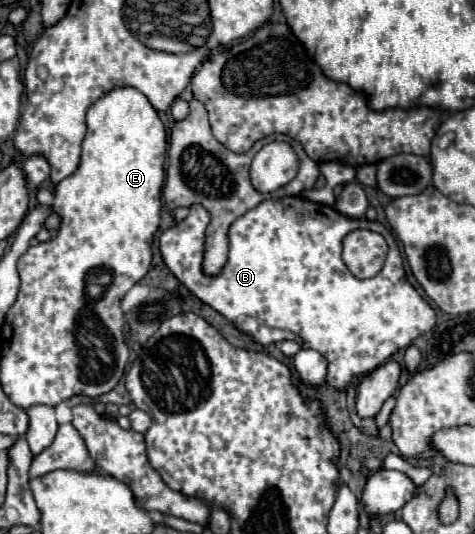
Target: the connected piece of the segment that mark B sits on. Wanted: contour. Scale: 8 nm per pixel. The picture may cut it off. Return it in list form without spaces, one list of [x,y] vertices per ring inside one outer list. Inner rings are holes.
[[[283,197],[259,203],[255,209],[241,215],[229,229],[229,259],[219,275],[209,277],[203,271],[205,227],[209,213],[203,205],[193,205],[187,219],[169,227],[159,237],[159,251],[167,269],[203,303],[221,313],[239,331],[247,333],[256,343],[271,345],[277,341],[294,340],[305,349],[315,349],[329,361],[327,383],[337,391],[347,391],[351,381],[383,365],[395,351],[405,349],[419,335],[435,327],[433,307],[407,281],[403,259],[393,235],[379,223],[369,219],[351,219],[329,205],[313,203],[303,197]],[[371,229],[385,237],[389,255],[383,269],[371,279],[351,275],[341,259],[341,241],[349,231]]]

